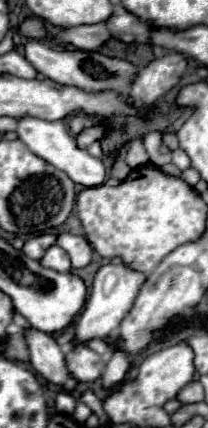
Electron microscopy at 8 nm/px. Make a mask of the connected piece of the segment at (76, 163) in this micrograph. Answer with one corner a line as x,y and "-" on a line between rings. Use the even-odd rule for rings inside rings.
20,117
18,127
16,127
18,139
38,157
44,161
56,165
60,171
64,171
74,183
80,183
84,187
96,187
102,185
106,179
106,167
100,161
102,156
101,142
96,141
86,149
80,149
76,145
76,139
70,135
68,125
64,121
44,121
38,117
-
89,152
89,153
88,153
-
91,154
91,155
90,155
-
94,156
94,157
92,157

